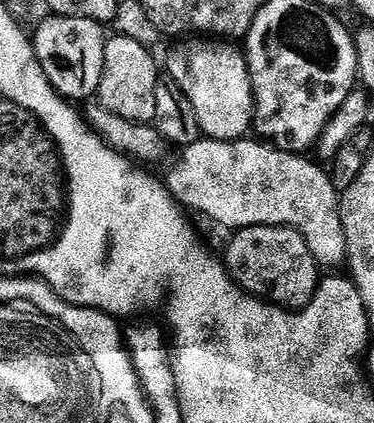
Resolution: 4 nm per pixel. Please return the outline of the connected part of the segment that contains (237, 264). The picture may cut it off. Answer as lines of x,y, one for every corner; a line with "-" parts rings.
243,227
229,243
229,252
223,255
232,276
251,295
258,296
276,306
286,309
304,309
314,302
319,291
319,264
311,253
305,238
293,227

